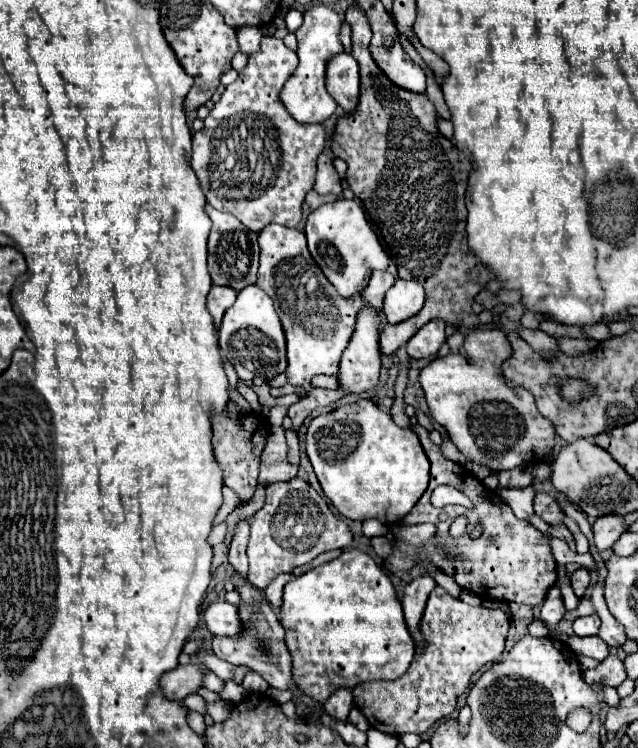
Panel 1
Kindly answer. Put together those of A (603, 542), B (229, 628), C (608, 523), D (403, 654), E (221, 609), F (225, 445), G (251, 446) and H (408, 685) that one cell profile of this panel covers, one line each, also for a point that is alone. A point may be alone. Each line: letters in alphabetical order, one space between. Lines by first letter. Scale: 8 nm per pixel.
A C
B E
D
F G
H

